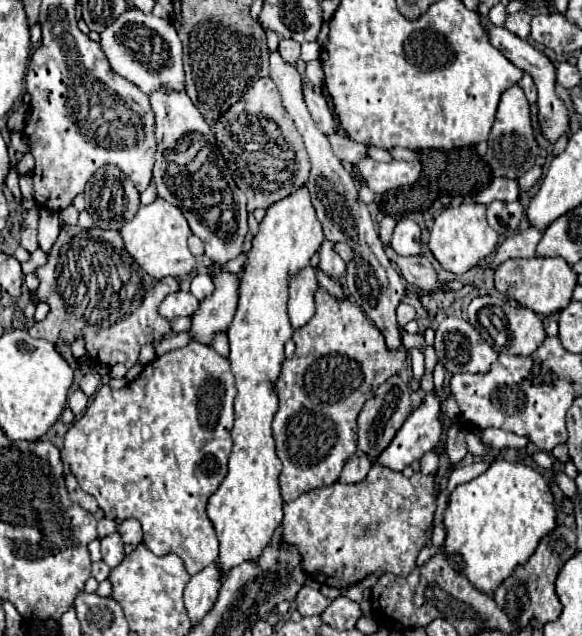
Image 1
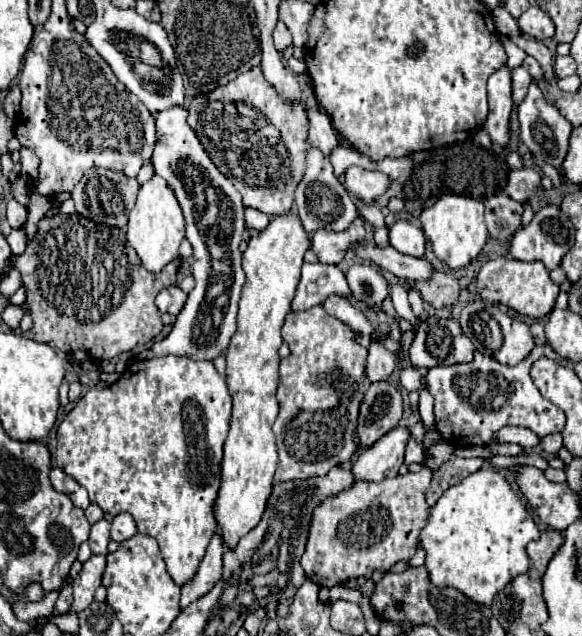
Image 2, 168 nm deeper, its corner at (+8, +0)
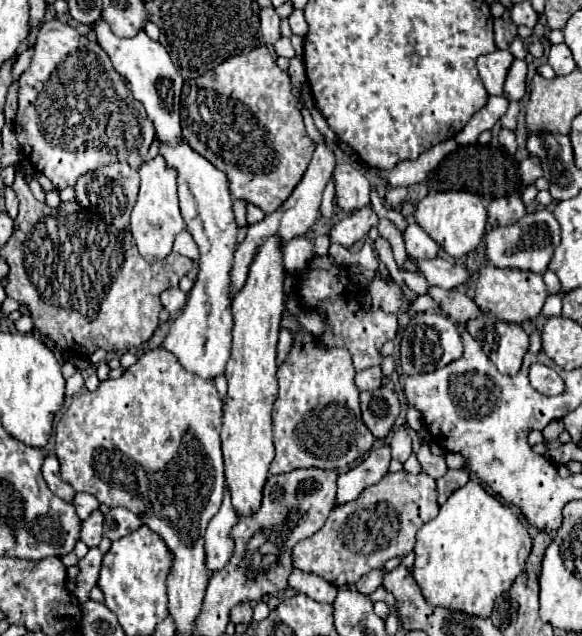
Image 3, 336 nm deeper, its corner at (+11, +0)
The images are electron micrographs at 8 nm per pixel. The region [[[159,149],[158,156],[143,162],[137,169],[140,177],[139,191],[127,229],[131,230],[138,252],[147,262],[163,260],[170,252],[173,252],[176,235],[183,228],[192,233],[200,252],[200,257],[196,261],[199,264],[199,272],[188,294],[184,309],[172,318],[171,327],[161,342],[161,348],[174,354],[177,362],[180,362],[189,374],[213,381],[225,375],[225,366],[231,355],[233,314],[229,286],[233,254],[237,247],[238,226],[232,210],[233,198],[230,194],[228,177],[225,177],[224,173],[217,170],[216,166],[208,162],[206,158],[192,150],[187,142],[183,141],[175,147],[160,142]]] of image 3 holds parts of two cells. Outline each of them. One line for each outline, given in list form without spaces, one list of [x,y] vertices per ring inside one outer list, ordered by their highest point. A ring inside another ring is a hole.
[[[183,141],[178,146],[160,142],[159,153],[168,166],[177,170],[179,206],[186,229],[192,233],[200,257],[199,272],[187,297],[184,309],[172,318],[171,327],[161,342],[161,348],[176,356],[177,362],[189,374],[213,381],[225,375],[225,366],[231,355],[233,314],[229,293],[233,254],[237,247],[237,223],[232,210],[228,177],[201,157]]]
[[[160,153],[137,169],[140,177],[139,191],[130,222],[127,226],[134,237],[138,252],[147,262],[163,260],[173,252],[176,235],[186,227],[179,206],[177,170],[168,166]]]

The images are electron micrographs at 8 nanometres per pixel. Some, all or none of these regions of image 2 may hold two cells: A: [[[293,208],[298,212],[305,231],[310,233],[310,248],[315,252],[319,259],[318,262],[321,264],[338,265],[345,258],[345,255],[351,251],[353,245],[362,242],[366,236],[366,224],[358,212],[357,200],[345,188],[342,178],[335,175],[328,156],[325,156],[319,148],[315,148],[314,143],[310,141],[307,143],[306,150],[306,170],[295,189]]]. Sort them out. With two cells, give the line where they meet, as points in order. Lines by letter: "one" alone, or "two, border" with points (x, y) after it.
A: two, border (359, 216), (343, 231), (335, 232), (322, 228), (311, 235)

